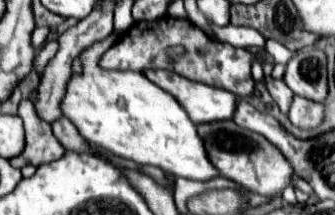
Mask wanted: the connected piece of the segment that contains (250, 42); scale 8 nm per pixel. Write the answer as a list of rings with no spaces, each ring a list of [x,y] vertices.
[[[232,24],[226,28],[214,28],[220,42],[228,42],[236,48],[264,48],[266,38],[260,32],[254,32],[252,28],[234,28]]]

